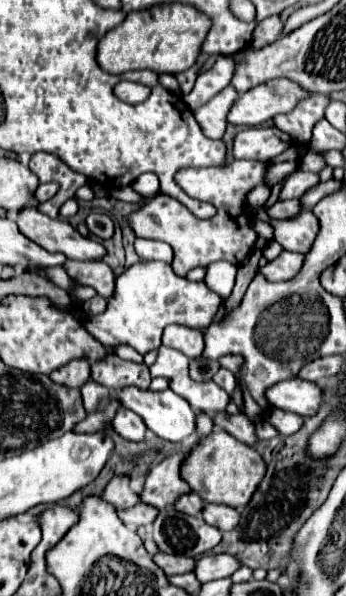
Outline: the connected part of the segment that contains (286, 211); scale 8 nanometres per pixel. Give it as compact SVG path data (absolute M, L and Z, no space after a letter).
M294 199L294 201L276 201L270 209L268 209L268 215L272 219L290 219L290 217L296 217L296 213L304 211L304 207L300 205L300 199Z

